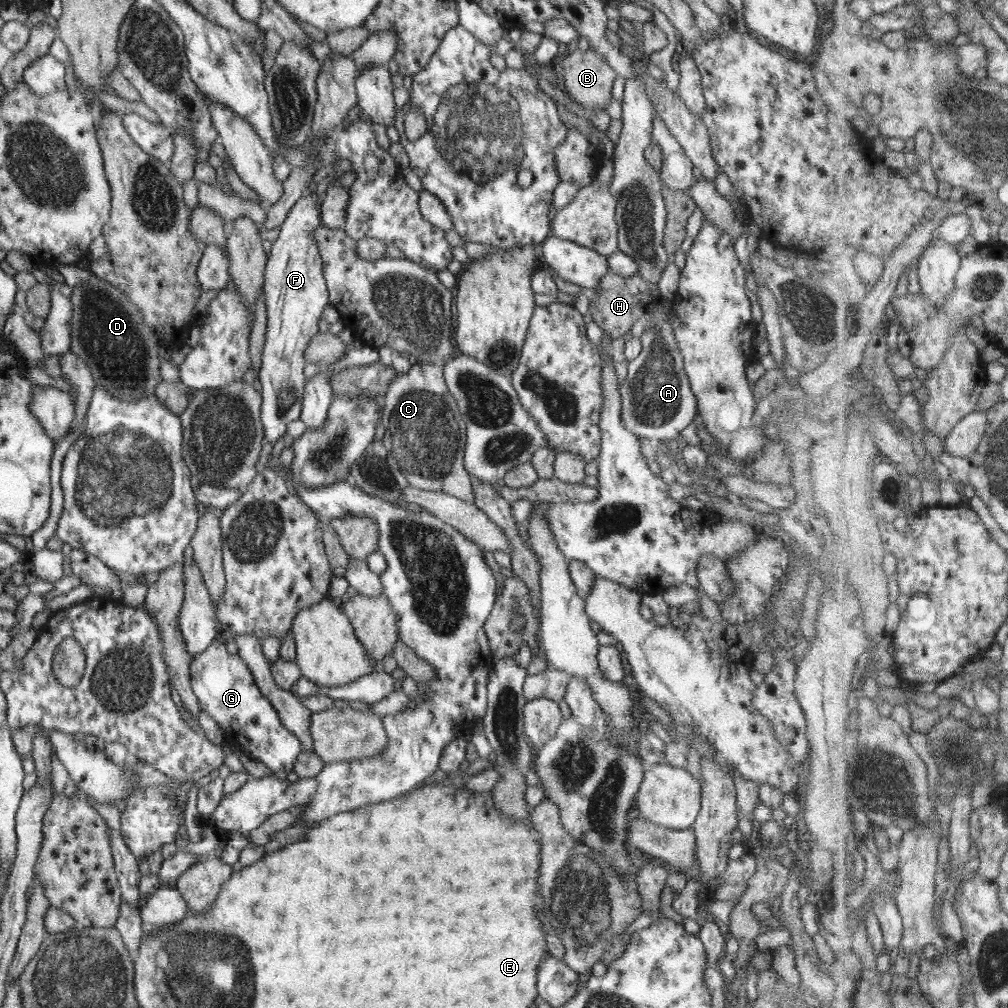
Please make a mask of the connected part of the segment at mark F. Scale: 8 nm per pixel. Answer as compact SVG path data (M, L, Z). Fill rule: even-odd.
M316 191L303 196L287 214L280 225L281 231L275 242L268 245L268 258L264 269L263 293L267 308L267 327L259 372L262 410L260 421L264 426L266 440L273 445L286 434L290 422L301 419L302 402L307 378L304 375L304 353L312 338L319 331L318 321L322 311L329 305L329 290L323 275L321 254L313 232L323 225L320 220L320 200Z

